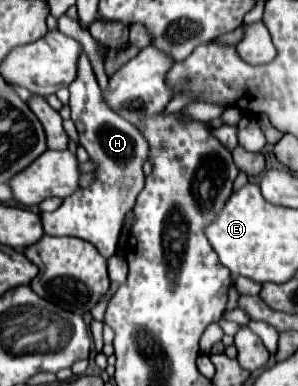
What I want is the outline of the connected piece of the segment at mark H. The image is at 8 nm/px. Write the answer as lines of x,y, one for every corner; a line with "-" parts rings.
84,52
78,58
78,80
74,80
74,84
70,84
70,108
72,108
72,120
78,126
80,144
86,148
90,160
94,164
98,164
98,182
92,182
88,188
78,190
76,194
68,196
58,210
40,212
42,226
44,226
44,232
50,234
50,236
76,236
76,238
88,240
98,248
98,252
104,258
110,258
116,252
116,242
118,242
118,236
120,236
120,230
122,230
122,224
124,224
124,216
126,216
128,210
134,208
136,196
144,188
144,178
146,176
144,176
142,166
148,160
148,144
146,144
146,138
142,136
142,132
138,132
136,126
122,120
116,112
112,112
102,102
102,90
96,82
90,60

